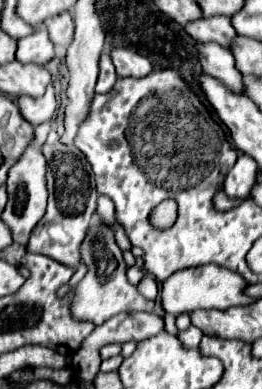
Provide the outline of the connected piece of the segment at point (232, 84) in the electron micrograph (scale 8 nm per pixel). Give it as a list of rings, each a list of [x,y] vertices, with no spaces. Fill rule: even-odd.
[[[196,42],[200,52],[198,60],[208,76],[216,76],[222,84],[226,84],[234,92],[242,92],[242,74],[234,66],[234,56],[228,48],[220,48],[220,44],[200,44]]]

